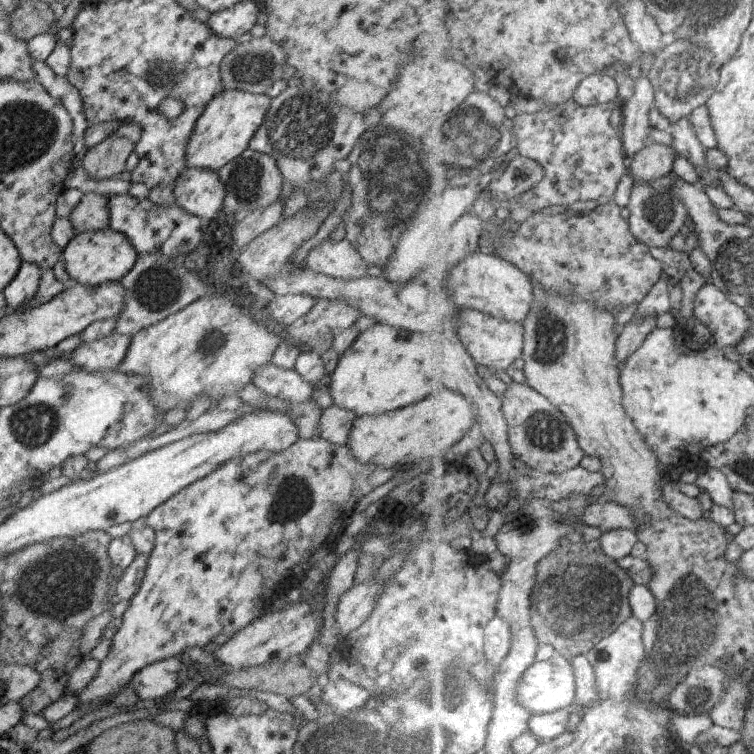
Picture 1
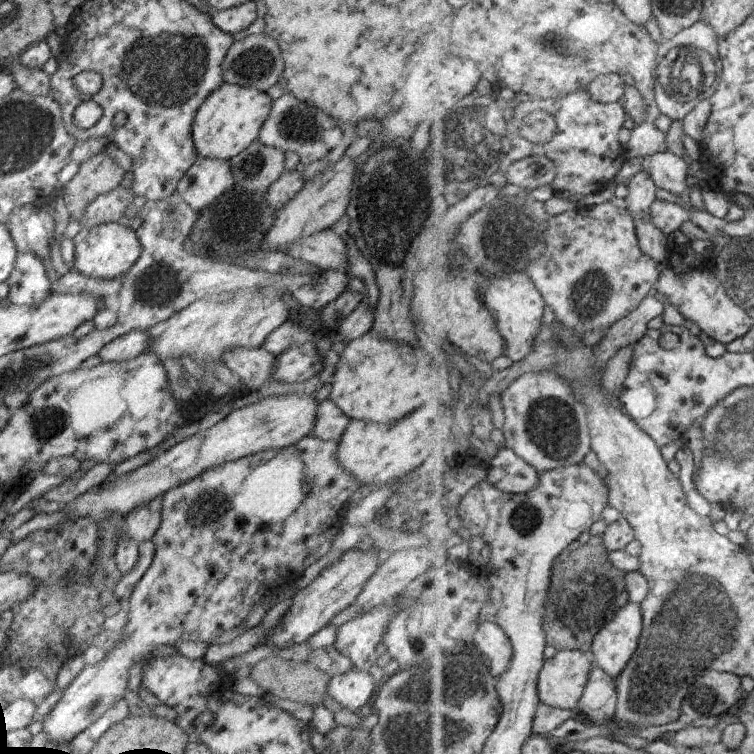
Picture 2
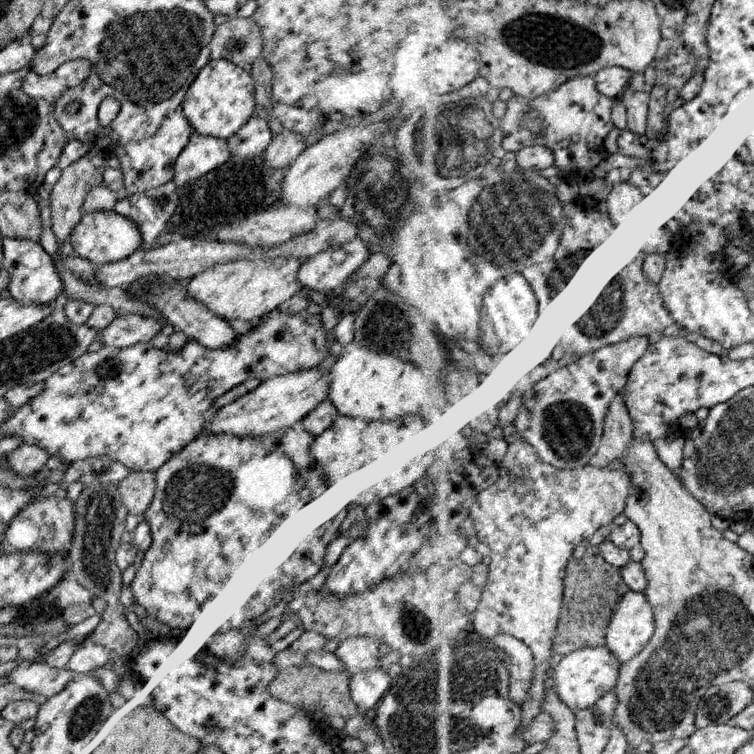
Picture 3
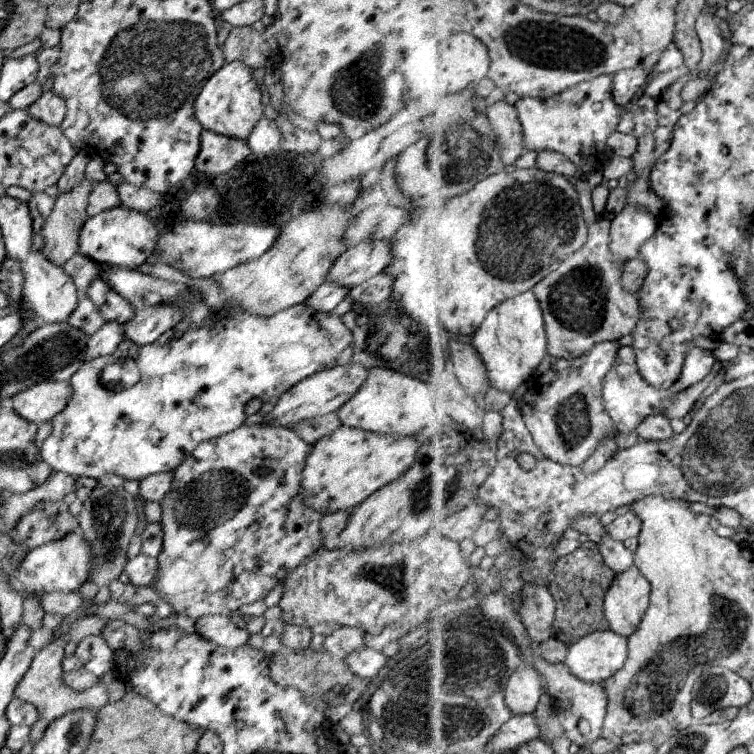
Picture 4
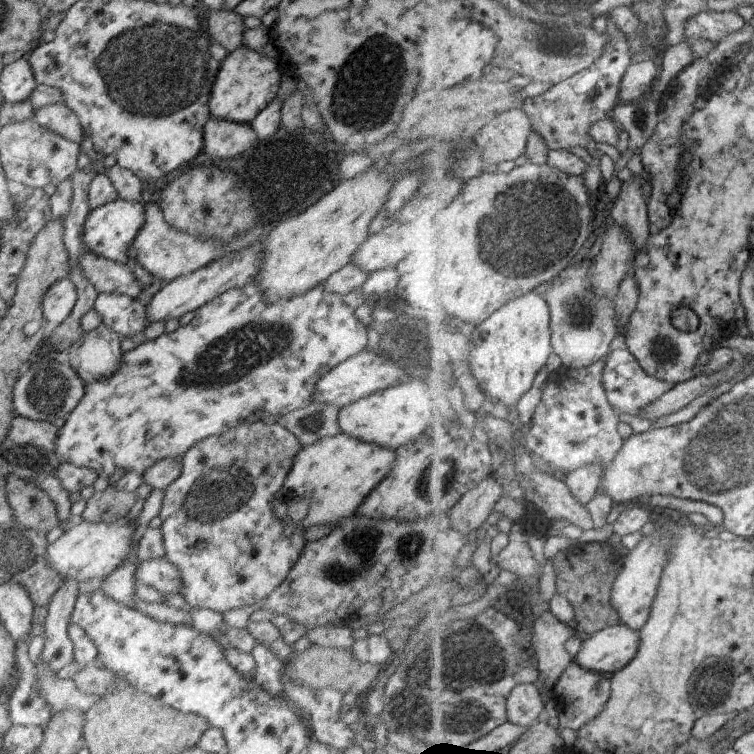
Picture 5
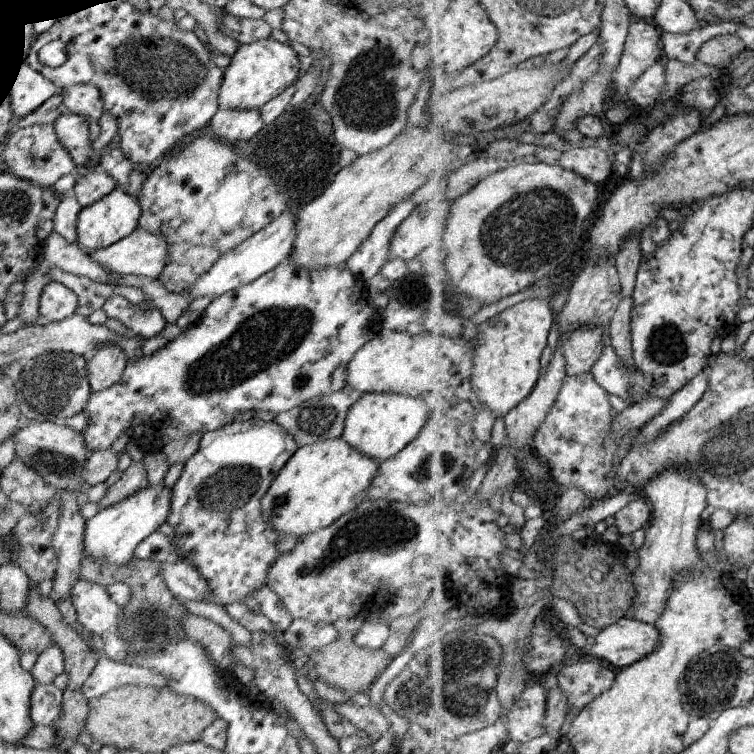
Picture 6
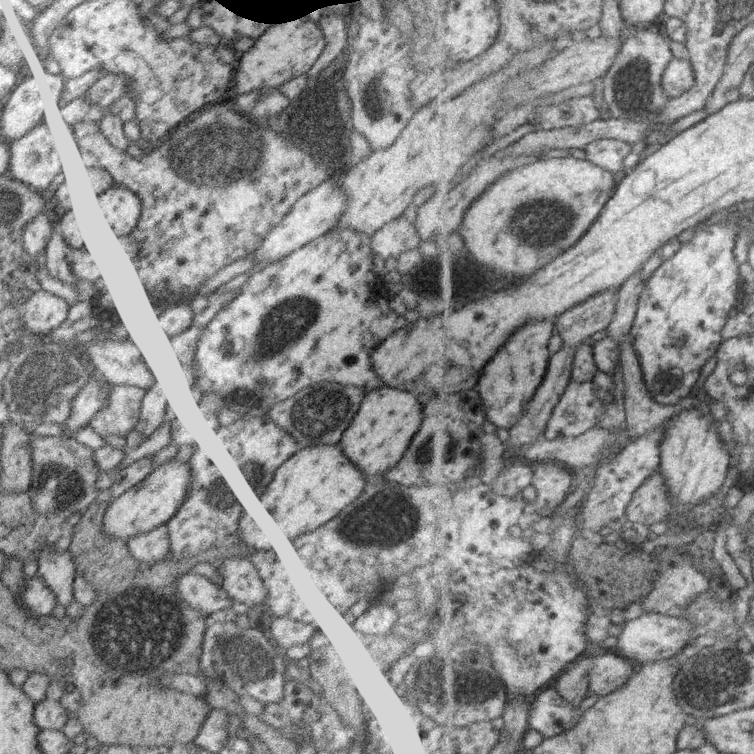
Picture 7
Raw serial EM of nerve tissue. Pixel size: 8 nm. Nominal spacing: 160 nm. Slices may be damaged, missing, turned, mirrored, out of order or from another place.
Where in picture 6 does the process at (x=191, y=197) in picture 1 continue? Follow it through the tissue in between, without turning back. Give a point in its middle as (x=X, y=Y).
(x=228, y=125)

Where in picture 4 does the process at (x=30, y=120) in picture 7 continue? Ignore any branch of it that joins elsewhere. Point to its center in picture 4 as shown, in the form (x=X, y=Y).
(x=15, y=74)

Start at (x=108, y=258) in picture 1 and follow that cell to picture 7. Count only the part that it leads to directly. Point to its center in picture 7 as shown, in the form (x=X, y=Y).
(x=114, y=214)

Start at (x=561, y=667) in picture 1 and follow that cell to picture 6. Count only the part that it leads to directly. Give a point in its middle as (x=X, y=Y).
(x=627, y=642)

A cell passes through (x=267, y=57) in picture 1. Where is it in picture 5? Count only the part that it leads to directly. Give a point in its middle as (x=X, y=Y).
(x=226, y=28)

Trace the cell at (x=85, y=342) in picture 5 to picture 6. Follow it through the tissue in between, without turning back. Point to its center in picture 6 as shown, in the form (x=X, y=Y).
(x=104, y=366)

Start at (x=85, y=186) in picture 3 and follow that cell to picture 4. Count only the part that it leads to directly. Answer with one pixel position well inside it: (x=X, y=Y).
(x=60, y=233)

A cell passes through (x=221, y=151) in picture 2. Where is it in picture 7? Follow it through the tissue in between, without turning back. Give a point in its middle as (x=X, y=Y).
(x=289, y=48)

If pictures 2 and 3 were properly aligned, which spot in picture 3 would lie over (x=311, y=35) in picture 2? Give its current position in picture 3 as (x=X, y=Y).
(x=298, y=21)

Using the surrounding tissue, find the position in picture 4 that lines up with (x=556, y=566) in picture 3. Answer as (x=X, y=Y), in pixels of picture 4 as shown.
(x=551, y=560)

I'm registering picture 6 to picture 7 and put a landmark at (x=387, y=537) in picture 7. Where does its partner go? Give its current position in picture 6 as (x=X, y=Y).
(x=381, y=540)

